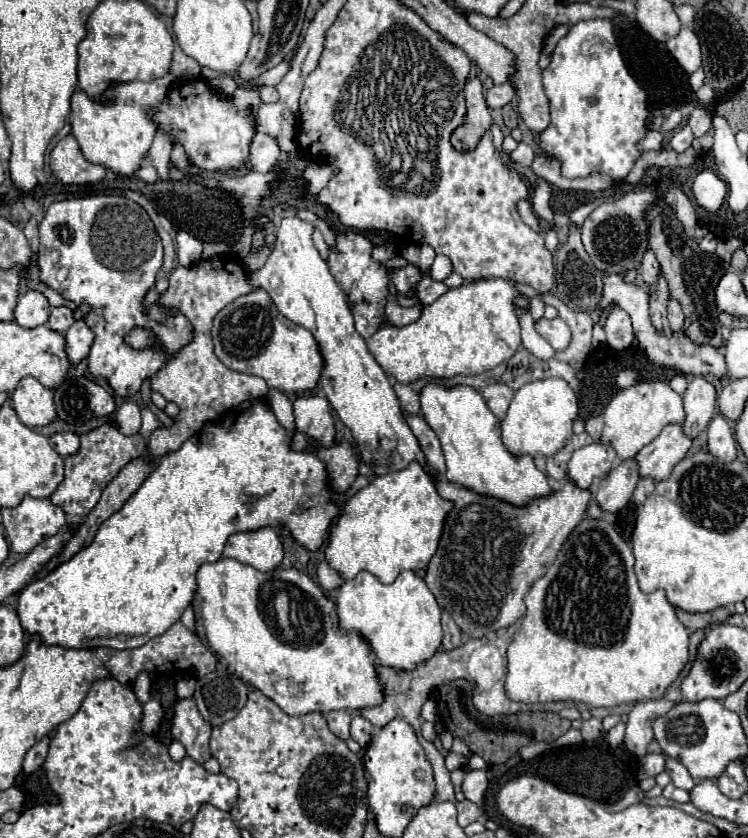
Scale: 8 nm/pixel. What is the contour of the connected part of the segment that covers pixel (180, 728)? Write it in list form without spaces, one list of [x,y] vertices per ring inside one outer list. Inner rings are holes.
[[[192,698],[178,700],[172,710],[174,714],[172,714],[170,736],[182,742],[186,748],[186,754],[198,764],[204,764],[206,760],[210,760],[208,740],[210,740],[212,726],[200,716],[194,700]]]

